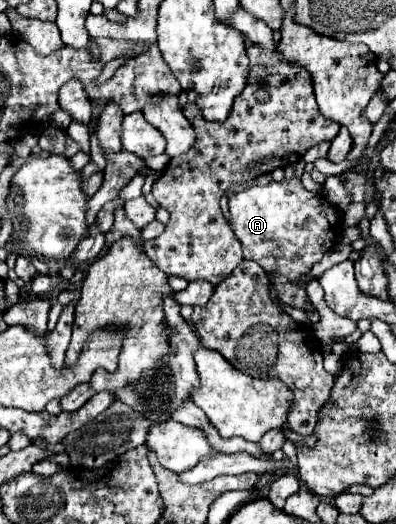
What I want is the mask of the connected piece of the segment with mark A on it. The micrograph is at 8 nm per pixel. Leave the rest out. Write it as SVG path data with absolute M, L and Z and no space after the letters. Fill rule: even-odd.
M298 177L290 181L254 185L242 193L234 193L230 195L228 205L232 229L242 243L244 259L256 261L274 275L274 285L282 303L290 307L312 309L306 289L296 285L296 281L304 279L312 265L336 245L336 235L340 229L338 211L324 199L322 193L306 191Z

